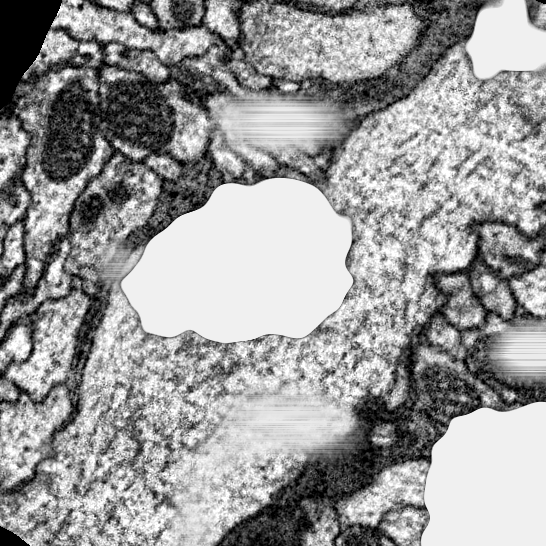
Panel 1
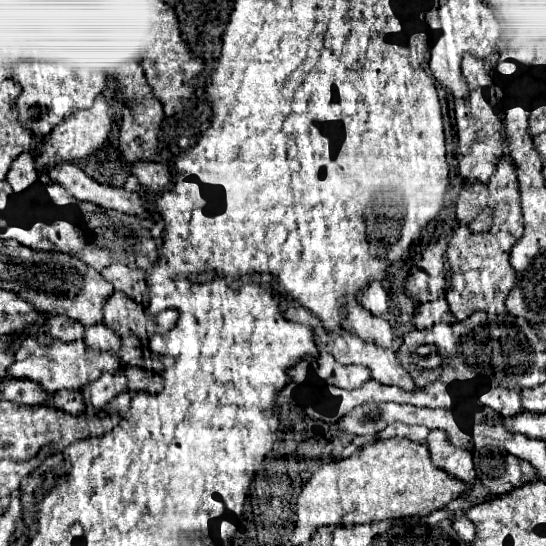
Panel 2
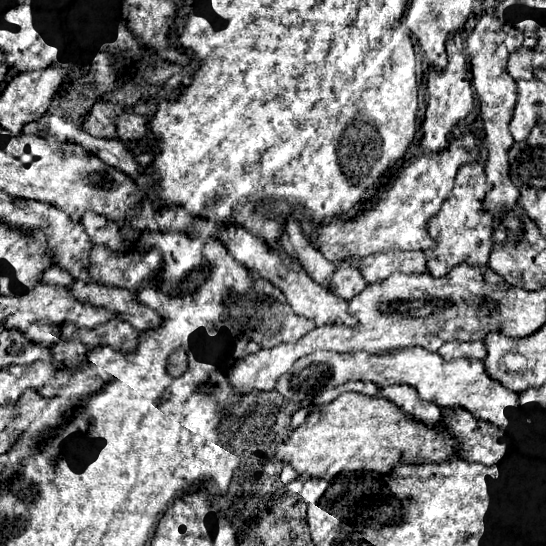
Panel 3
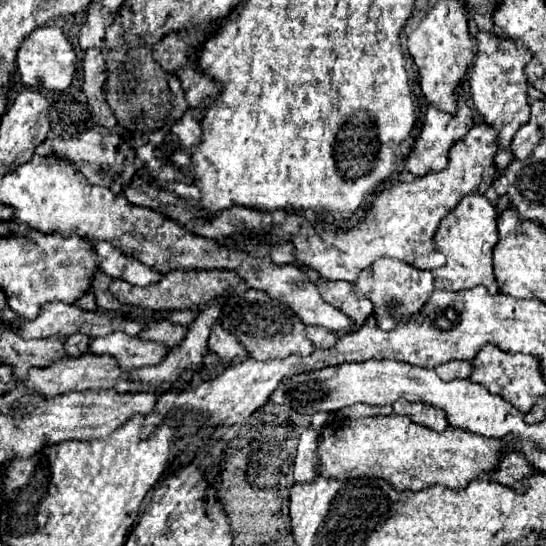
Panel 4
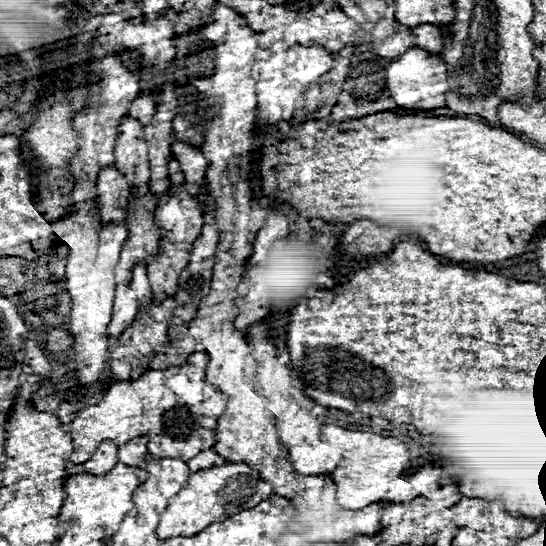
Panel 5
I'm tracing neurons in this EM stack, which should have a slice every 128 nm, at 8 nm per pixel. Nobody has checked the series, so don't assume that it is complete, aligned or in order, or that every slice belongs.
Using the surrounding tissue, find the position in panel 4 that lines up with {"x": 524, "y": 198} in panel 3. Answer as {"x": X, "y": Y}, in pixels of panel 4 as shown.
{"x": 530, "y": 215}

